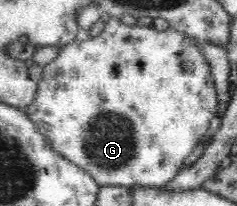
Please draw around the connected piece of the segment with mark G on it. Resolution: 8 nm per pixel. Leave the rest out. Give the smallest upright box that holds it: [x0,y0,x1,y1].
[25,16,216,190]

